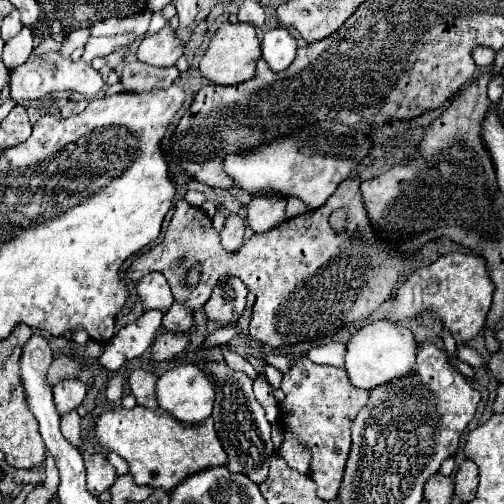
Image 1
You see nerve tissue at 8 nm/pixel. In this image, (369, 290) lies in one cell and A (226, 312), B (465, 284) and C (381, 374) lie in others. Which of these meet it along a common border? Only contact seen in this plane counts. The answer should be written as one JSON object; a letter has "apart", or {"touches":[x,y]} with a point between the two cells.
{"A":{"touches":[224,277]},"B":{"touches":[393,292]},"C":{"touches":[365,321]}}

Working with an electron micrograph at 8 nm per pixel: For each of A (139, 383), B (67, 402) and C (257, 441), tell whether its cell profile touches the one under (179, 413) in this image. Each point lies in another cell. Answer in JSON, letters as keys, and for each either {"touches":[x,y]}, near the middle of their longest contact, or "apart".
{"A":{"touches":[154,393]},"B":"apart","C":{"touches":[213,391]}}

